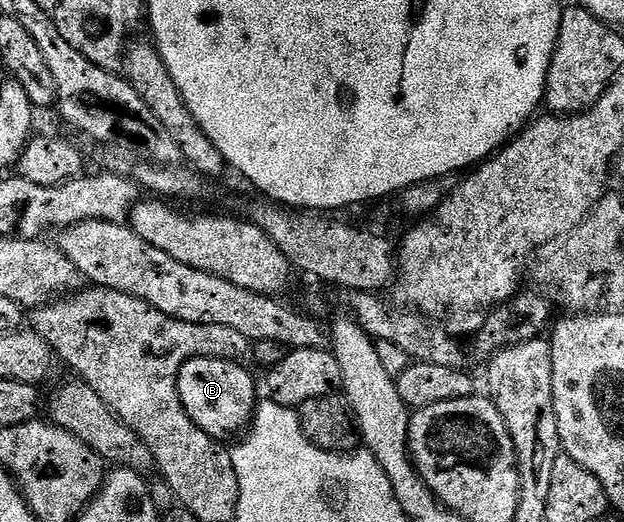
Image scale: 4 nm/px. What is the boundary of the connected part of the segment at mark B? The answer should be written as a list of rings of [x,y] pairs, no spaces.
[[[190,359],[179,371],[179,396],[191,420],[209,437],[220,441],[227,441],[230,435],[238,436],[250,424],[257,406],[254,377],[243,365],[229,359]]]

